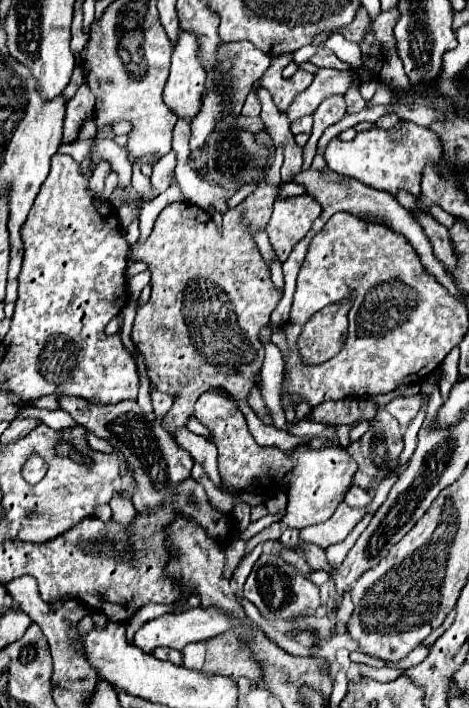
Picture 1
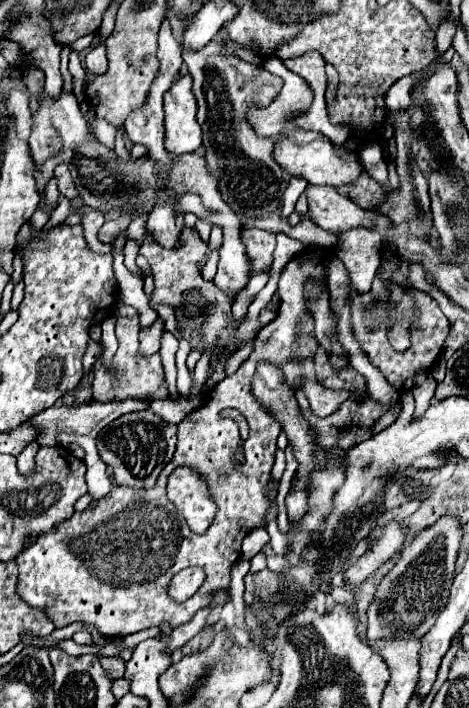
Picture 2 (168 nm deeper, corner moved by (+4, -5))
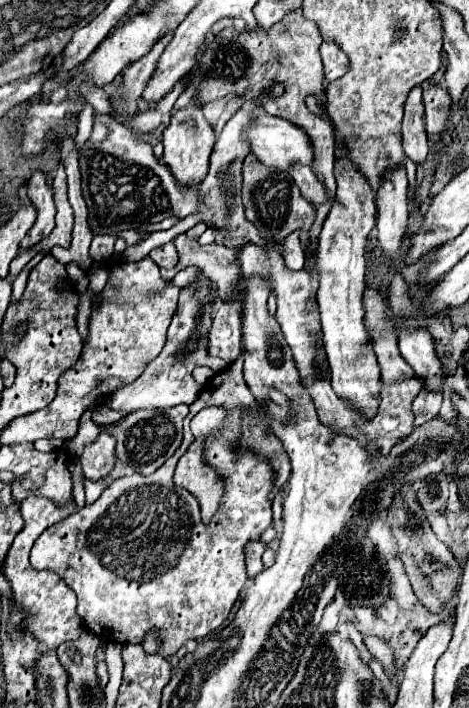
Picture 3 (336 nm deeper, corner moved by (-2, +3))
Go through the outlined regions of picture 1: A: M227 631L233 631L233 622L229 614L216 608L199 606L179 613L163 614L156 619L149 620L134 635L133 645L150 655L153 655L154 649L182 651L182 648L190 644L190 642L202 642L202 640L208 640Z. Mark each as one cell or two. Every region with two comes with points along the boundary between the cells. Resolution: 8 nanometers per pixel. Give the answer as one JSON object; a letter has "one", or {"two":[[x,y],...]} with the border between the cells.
{"A":"one"}

